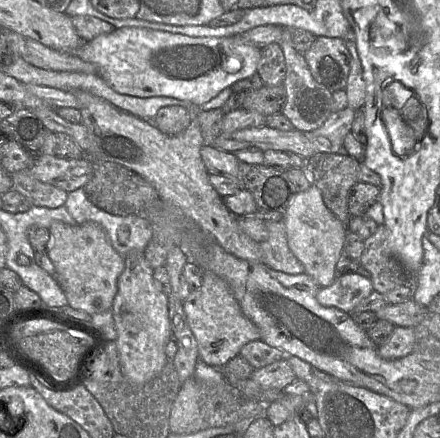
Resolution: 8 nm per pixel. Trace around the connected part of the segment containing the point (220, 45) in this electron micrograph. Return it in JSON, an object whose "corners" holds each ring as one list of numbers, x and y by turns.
{"corners":[[123,27,84,42,75,54,94,64,116,92,141,98,166,96,197,106,257,72,260,49,241,37,189,37,147,28]]}

